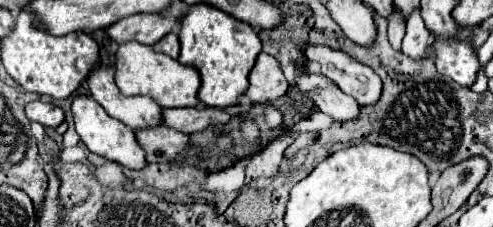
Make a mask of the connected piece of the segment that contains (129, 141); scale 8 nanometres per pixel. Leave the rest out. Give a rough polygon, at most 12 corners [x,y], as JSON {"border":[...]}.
{"border":[[87,94],[71,106],[87,148],[127,168],[145,154],[131,128]]}

